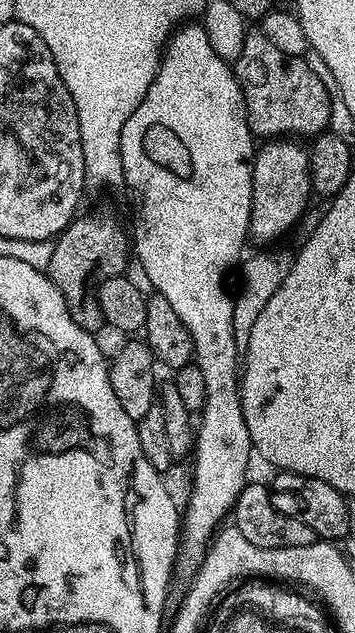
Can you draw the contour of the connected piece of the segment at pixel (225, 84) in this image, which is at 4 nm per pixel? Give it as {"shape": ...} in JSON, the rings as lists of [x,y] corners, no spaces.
{"shape":[[[181,24],[165,44],[156,77],[150,83],[142,103],[138,103],[134,115],[130,115],[130,119],[126,119],[126,127],[122,127],[121,161],[122,171],[124,172],[123,184],[127,187],[129,185],[136,192],[136,201],[140,204],[136,209],[136,237],[134,233],[135,260],[146,269],[146,274],[150,277],[150,282],[153,283],[155,292],[161,293],[173,305],[178,319],[182,319],[182,323],[190,331],[192,342],[196,348],[194,364],[199,367],[206,379],[206,403],[204,408],[198,413],[198,428],[194,433],[194,458],[196,457],[196,462],[192,465],[192,494],[188,497],[188,510],[185,508],[182,513],[182,540],[179,549],[176,551],[174,573],[179,580],[181,577],[184,583],[191,582],[192,578],[199,573],[209,542],[216,536],[221,526],[225,524],[226,518],[231,514],[232,508],[235,507],[238,495],[244,490],[244,486],[249,484],[248,464],[251,463],[252,457],[254,458],[250,431],[246,425],[246,419],[242,411],[242,399],[240,398],[242,369],[238,364],[238,350],[235,343],[234,293],[232,289],[231,291],[228,290],[228,285],[224,282],[228,277],[228,272],[232,268],[234,268],[233,270],[237,268],[238,262],[241,260],[240,252],[244,249],[244,241],[247,242],[249,240],[248,224],[250,223],[250,207],[252,206],[253,156],[254,138],[252,136],[252,128],[248,125],[248,112],[244,109],[244,96],[240,90],[240,84],[236,78],[233,66],[221,59],[214,51],[214,47],[210,47],[210,39],[206,35],[203,24]]]}

